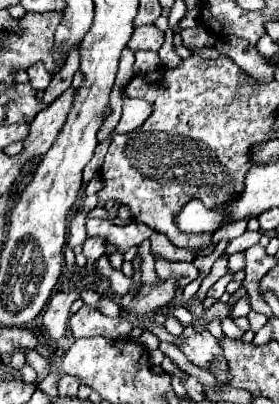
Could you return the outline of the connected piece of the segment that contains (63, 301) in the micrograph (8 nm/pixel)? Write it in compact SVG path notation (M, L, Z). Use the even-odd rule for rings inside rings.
M64 290L64 292L54 292L48 300L48 310L44 312L44 326L50 334L50 338L60 340L68 328L68 318L70 318L70 306L74 300L80 298L78 290Z

